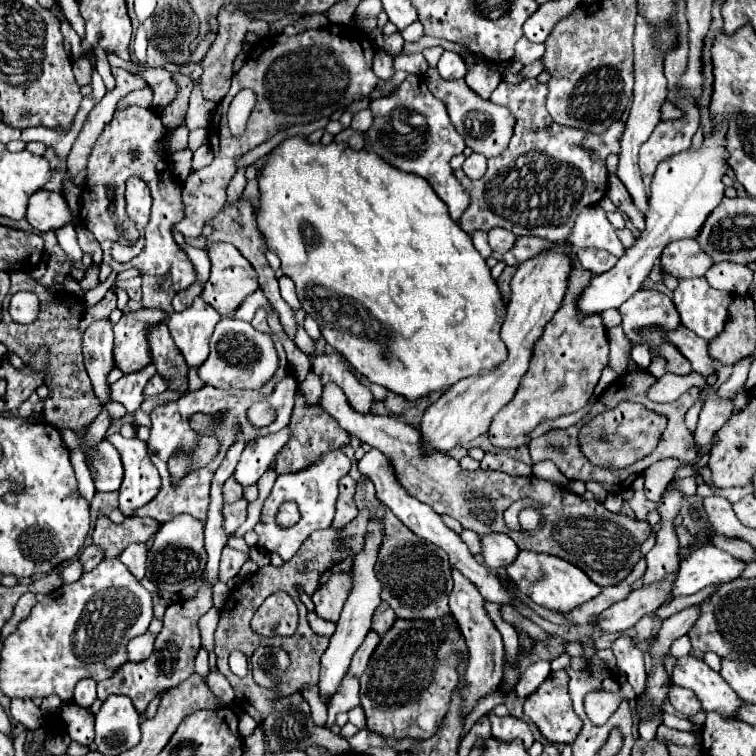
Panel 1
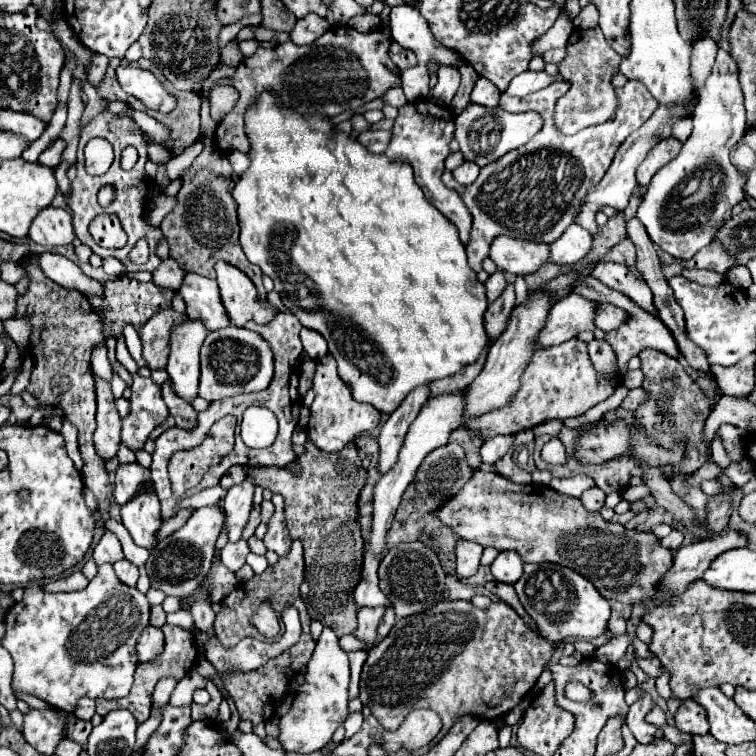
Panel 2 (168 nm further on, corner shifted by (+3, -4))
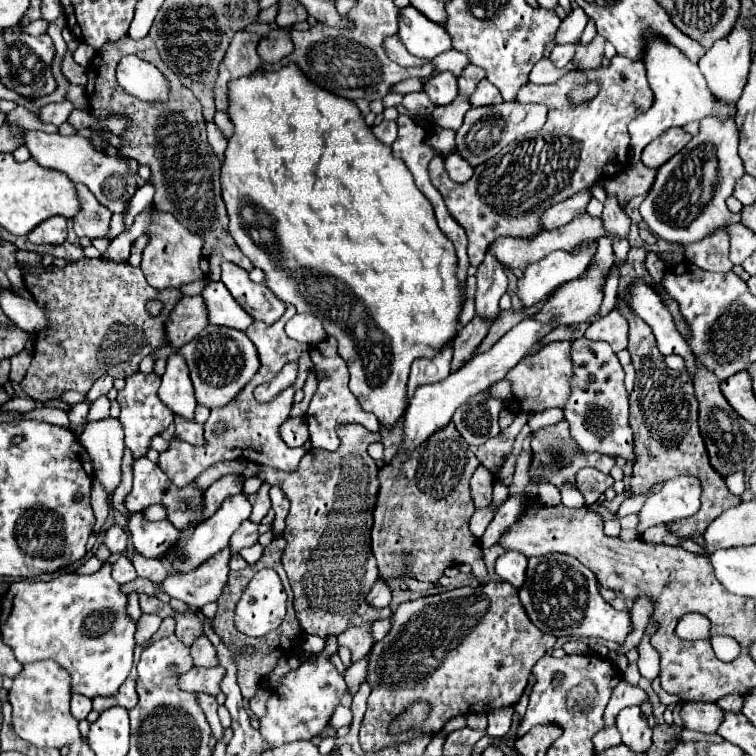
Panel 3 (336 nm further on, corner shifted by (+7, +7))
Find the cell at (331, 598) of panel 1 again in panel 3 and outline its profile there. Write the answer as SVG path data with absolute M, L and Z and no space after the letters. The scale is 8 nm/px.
M327 637L327 647L319 653L319 659L315 663L301 663L299 669L283 675L279 687L273 689L273 695L267 699L265 705L265 715L259 719L261 735L273 747L291 741L309 741L327 727L335 707L339 705L341 695L347 689L343 675L327 659L333 653L337 653L337 639Z

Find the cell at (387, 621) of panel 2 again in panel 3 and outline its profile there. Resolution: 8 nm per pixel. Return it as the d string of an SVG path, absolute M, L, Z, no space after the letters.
M339 425L337 434L340 446L335 453L323 449L311 449L303 459L295 473L275 471L273 467L263 467L259 479L269 485L277 485L291 499L291 509L287 515L287 527L283 539L287 541L283 549L283 567L287 571L289 583L295 593L295 613L299 625L309 635L329 637L339 635L349 627L359 627L367 621L377 621L389 617L389 609L371 607L365 597L379 577L375 557L371 553L371 527L373 527L373 507L377 501L377 463L369 457L367 447L375 441L381 441L379 433L369 433L361 425Z

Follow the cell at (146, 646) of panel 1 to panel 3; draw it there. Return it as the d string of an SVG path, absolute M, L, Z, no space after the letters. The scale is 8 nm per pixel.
M143 615L137 621L137 631L135 631L135 643L145 643L151 639L151 635L159 629L161 617L159 615Z

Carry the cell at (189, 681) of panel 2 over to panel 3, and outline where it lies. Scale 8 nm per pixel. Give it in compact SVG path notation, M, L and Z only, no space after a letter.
M193 667L189 673L185 673L179 681L179 687L193 693L211 693L217 695L221 689L221 677L225 671L221 667L205 669L205 667Z

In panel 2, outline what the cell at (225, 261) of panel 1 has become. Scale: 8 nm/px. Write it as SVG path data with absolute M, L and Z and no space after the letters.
M221 260L215 264L215 272L221 302L233 326L245 326L245 322L249 320L267 324L277 314L277 310L269 302L259 302L255 284L239 268Z

